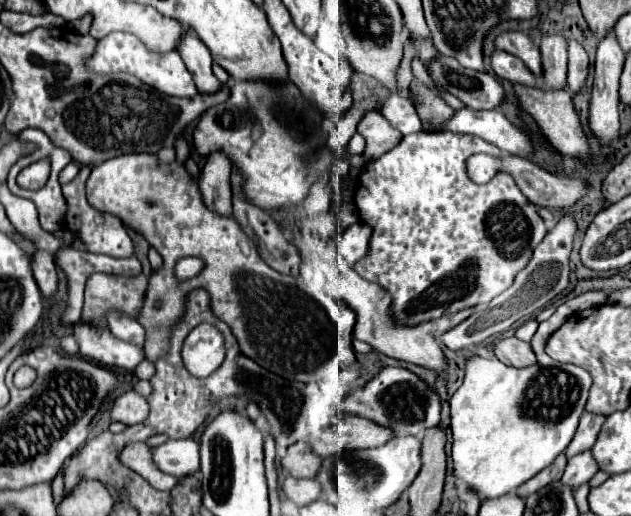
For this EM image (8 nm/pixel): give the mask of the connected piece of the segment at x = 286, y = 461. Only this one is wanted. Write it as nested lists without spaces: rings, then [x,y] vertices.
[[[296,442],[288,446],[286,456],[280,460],[280,464],[294,478],[314,478],[322,464],[322,458],[316,458],[316,454],[308,450],[308,444]]]

